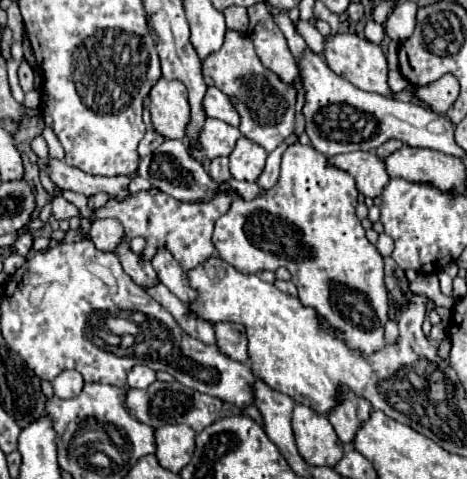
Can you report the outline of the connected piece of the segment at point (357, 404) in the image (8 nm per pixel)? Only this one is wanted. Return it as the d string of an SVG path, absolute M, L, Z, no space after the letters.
M343 391L343 401L327 415L327 419L331 421L337 437L345 443L351 445L357 431L361 429L361 423L365 423L365 419L369 419L371 415L371 405L369 401L353 395L351 391Z

